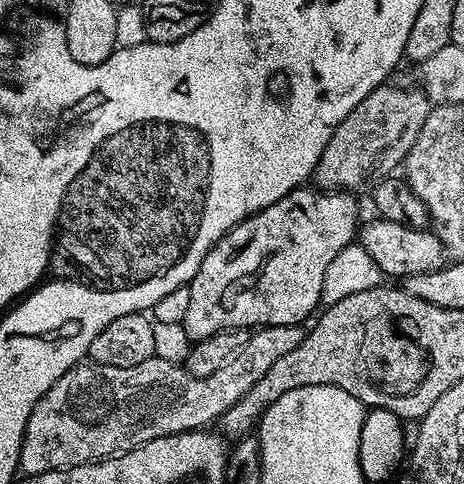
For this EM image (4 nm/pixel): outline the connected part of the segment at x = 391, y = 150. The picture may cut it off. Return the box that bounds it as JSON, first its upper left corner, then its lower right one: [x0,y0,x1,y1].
[311,85,431,193]

